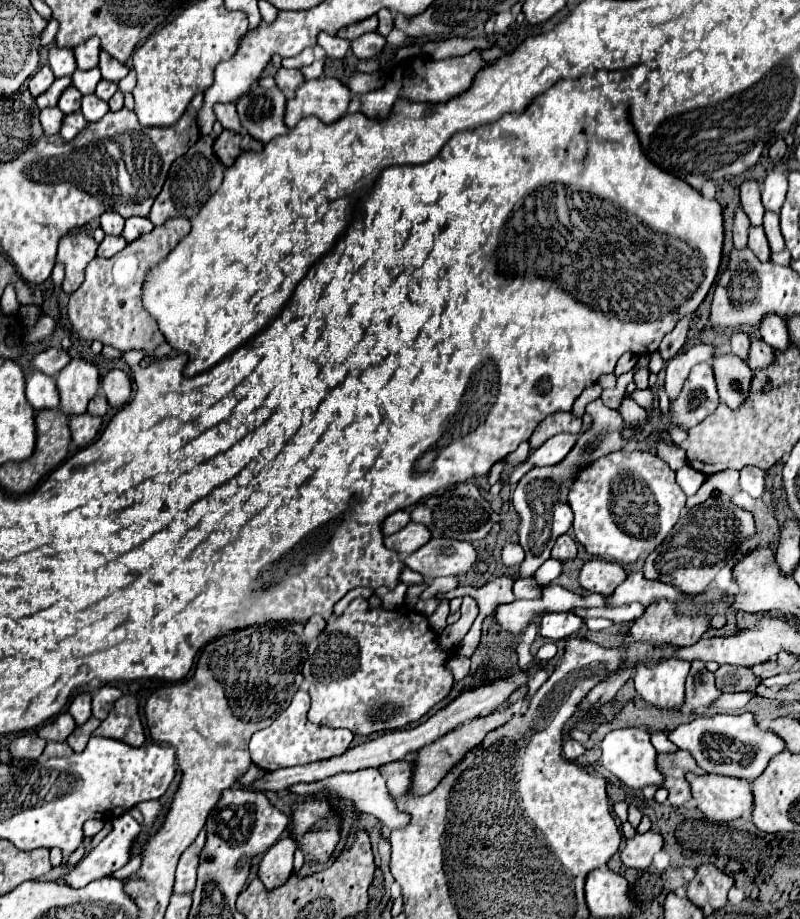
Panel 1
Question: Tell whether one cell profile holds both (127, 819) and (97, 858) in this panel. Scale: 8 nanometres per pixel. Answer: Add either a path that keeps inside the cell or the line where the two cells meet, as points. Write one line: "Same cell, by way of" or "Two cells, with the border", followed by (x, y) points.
Same cell, by way of (118, 829), (113, 851)

